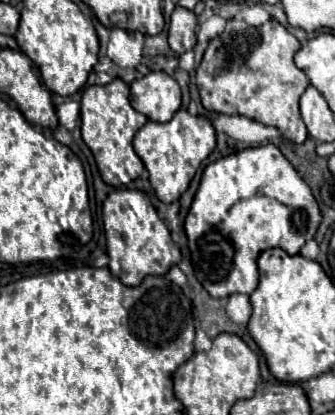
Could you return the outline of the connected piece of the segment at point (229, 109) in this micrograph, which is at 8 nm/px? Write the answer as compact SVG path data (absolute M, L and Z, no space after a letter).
M230 19L224 33L210 41L210 45L204 53L204 59L196 71L196 83L198 83L202 105L214 113L244 115L244 117L260 121L264 125L274 125L286 139L290 139L294 143L304 143L308 133L304 129L304 121L298 111L298 99L306 91L310 81L304 75L304 71L300 71L294 65L294 53L298 49L300 49L300 41L292 33L288 33L276 19L270 19L268 23L264 23L260 27L252 27L244 21Z

